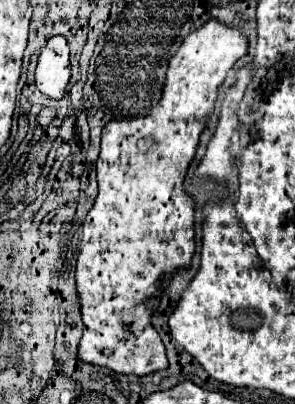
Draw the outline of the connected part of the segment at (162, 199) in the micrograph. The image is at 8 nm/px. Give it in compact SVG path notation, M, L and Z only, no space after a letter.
M209 18L201 28L197 28L195 32L185 36L181 46L179 46L179 50L177 50L177 54L171 56L169 68L167 68L167 76L165 76L165 82L163 82L163 90L161 90L161 100L149 110L149 114L145 114L141 118L135 118L135 120L111 120L111 122L105 124L103 134L101 134L101 152L99 152L99 158L97 158L99 192L97 192L93 208L89 210L89 214L87 214L87 218L83 222L83 238L81 238L81 244L79 244L79 258L77 258L77 268L75 268L77 298L79 298L79 306L81 306L81 318L83 318L83 338L79 342L79 354L77 354L79 360L83 360L87 364L95 364L95 366L105 366L105 368L109 368L109 370L113 370L117 374L137 374L137 376L145 376L145 374L151 374L151 372L157 372L157 370L165 370L169 366L167 354L165 354L165 346L161 342L159 332L151 324L151 316L157 310L155 298L157 298L159 284L165 278L171 280L171 276L175 272L179 272L183 268L189 268L191 266L191 258L195 254L195 240L193 240L193 236L195 236L193 234L195 200L193 200L191 194L187 194L187 190L183 188L183 182L185 182L189 164L191 164L191 160L195 156L195 148L199 144L199 136L205 130L207 120L209 120L209 116L213 112L213 106L215 106L215 100L217 100L217 90L223 84L227 72L233 68L233 64L247 54L247 44L249 44L247 36L241 32L241 28L231 28L231 26L223 24L217 18Z

